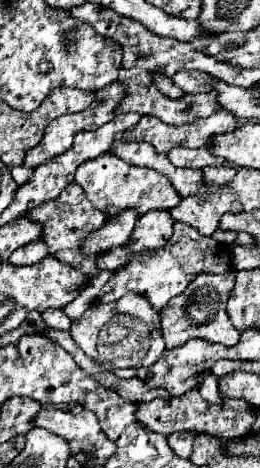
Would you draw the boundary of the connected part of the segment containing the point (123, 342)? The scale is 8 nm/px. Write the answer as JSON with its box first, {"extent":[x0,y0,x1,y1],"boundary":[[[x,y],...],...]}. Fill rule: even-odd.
{"extent":[71,293,165,379],"boundary":[[[127,293],[113,303],[93,303],[81,319],[73,321],[71,335],[87,357],[95,359],[101,367],[107,367],[107,371],[121,379],[135,377],[137,369],[153,365],[165,349],[159,331],[159,313],[139,293]]]}

